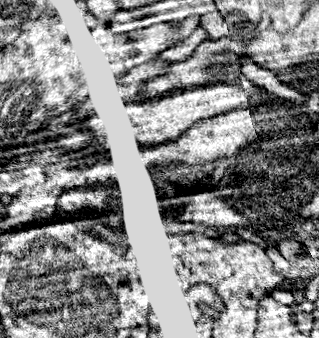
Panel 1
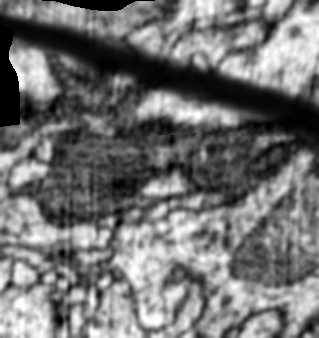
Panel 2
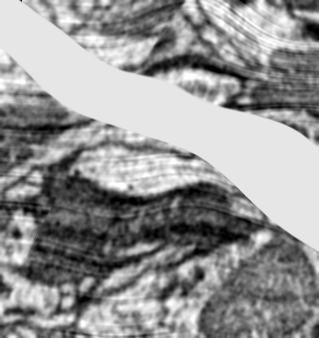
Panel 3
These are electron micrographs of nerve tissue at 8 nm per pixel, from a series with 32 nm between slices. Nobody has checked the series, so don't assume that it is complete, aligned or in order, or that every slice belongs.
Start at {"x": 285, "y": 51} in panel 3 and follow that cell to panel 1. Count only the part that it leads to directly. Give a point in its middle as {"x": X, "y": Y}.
{"x": 46, "y": 70}

